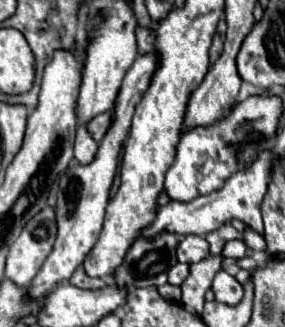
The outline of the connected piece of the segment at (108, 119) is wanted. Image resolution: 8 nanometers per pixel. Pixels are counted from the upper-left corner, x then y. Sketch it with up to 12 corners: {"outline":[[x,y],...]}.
{"outline":[[112,113],[94,117],[88,123],[88,129],[96,141],[102,141],[110,123]]}

